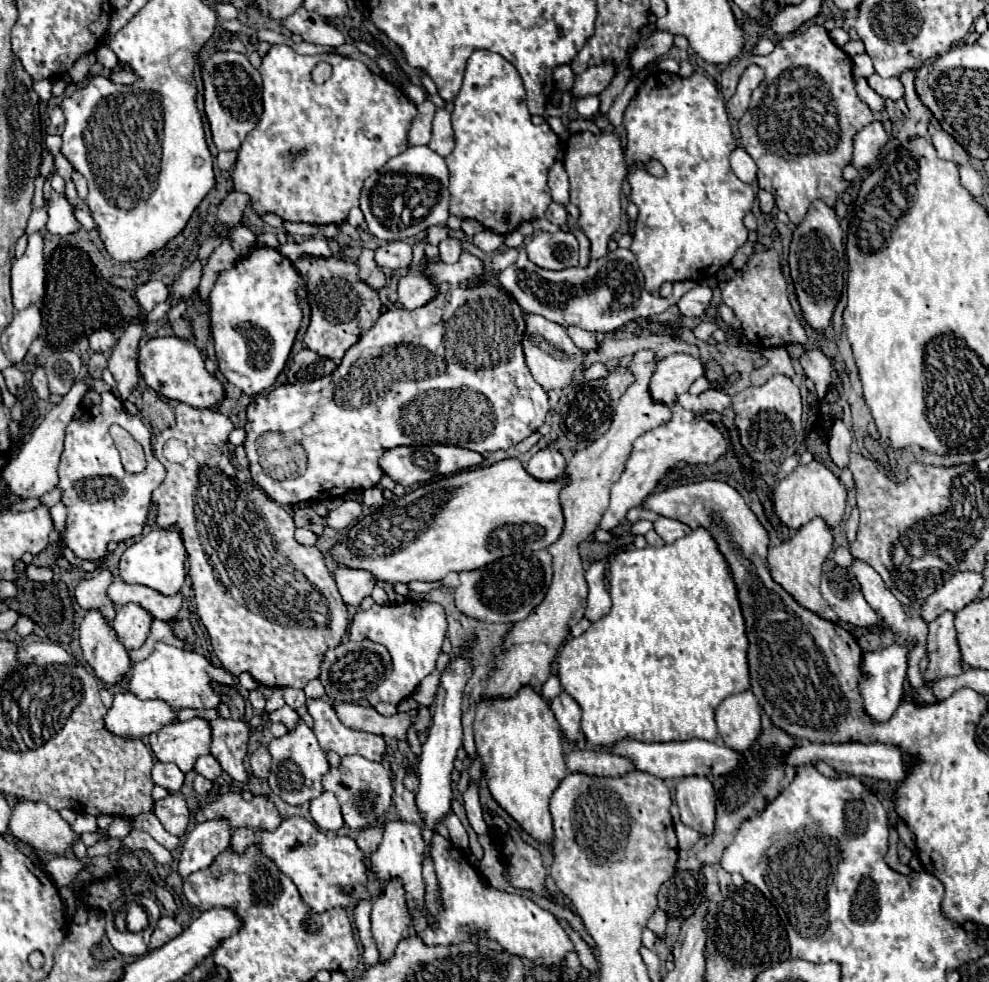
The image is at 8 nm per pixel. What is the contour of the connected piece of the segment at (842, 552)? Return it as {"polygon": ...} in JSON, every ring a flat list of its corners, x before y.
{"polygon":[[840,545,840,547,834,551,834,561,836,561,840,567,852,567,854,557,852,557,852,553,850,553,850,547,848,547,848,545]]}

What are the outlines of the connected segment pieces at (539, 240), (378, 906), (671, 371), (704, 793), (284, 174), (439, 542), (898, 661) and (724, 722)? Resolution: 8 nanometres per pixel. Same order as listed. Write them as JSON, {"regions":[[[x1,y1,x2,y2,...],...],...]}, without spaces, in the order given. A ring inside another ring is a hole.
{"regions":[[[536,233,526,245,528,259,542,269,570,269,578,265,578,241,572,233]],[[400,881,388,883,382,897,372,905,372,939,378,947,380,963,388,963,396,951,396,945,404,939,410,919]],[[670,355,658,363,648,391,656,403,670,407,678,395,690,389,694,377,702,375,704,365,700,359,690,355]],[[690,775,676,785,676,803,684,825,710,835,716,817,716,793,708,777]],[[272,45,258,71,264,81,264,111,258,125,246,135,238,149,236,167,232,171,234,189,250,197,250,207,258,217,274,213,292,223,344,223,348,211,358,207,364,181,390,157,400,155,408,147,406,133,416,115,414,103,410,103,400,89,384,81,380,75,374,75,362,61,342,57,338,53,308,57,298,55,288,45],[318,61,332,65,332,77,322,85,316,85,310,77]],[[502,459,494,465,464,469,454,475,428,481,404,497,386,503,376,513,360,519,342,543,332,549,332,555,338,563,366,569,376,579,388,583,410,583,414,579,440,581,452,571,474,571,504,555,512,555,516,551,540,551,558,541,564,531,564,515,558,499,562,487,562,479,540,481,532,477,518,459]],[[890,645,874,653,864,653,862,657,862,673,864,679,860,679,860,695,864,701,864,713,874,723,886,723,894,711,898,709,904,693,904,681,906,681,906,653,908,649,902,645]],[[752,691,726,697,716,707,718,733,726,747,748,749,760,733,760,705]]]}

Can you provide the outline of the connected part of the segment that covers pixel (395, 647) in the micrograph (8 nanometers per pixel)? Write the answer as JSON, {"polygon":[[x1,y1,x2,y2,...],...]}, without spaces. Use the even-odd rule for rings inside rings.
{"polygon":[[420,601,420,603,400,603,400,605,372,605,368,611,358,611,352,617,352,623,348,627,348,639,350,641,364,641,370,639,374,643,380,643,388,647,392,655,392,673,386,677,382,685,378,685,374,691,366,695,366,701,370,705,376,705,378,701,386,701,392,705,398,705,406,697,414,693,418,683,430,675,436,667,436,659,440,655,442,641,446,637,446,613,440,607,440,603,434,601]]}

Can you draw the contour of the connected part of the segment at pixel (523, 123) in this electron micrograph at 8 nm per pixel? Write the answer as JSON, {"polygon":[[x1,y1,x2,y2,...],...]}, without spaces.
{"polygon":[[492,51,472,53,466,65,462,89,454,99,452,129,456,145,446,157,450,171,450,215,456,215,458,219,474,219,482,223,484,229,504,237,516,231,520,223,544,217,548,205,552,203,546,173,558,155,558,135,546,123,532,125,530,113,526,109,522,79,516,67,502,55]]}

